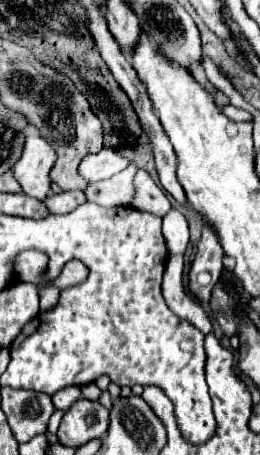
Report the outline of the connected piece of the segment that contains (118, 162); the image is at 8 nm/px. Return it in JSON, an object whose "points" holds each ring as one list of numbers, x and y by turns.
{"points":[[104,147,100,153,88,155,80,163,80,175,84,175,84,179,94,183,94,181,102,181,102,179,108,179,108,177,120,173,128,165,130,165,130,161,126,157,122,157,114,149]]}

